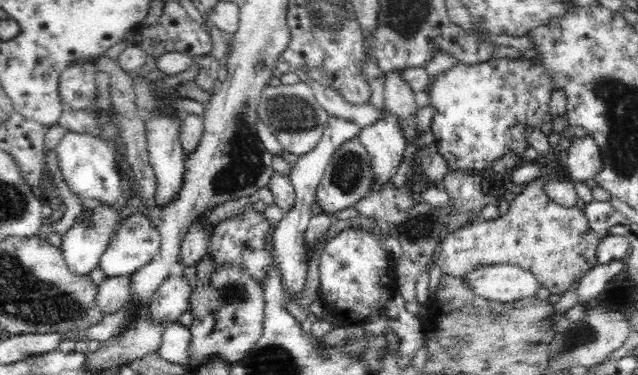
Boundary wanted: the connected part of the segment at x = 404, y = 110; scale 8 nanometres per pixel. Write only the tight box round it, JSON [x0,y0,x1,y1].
[384,70,420,119]

